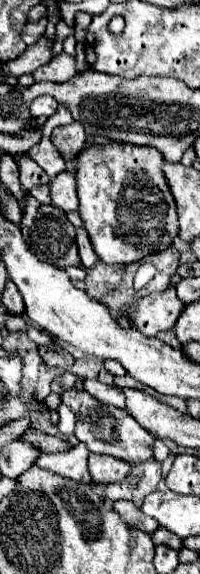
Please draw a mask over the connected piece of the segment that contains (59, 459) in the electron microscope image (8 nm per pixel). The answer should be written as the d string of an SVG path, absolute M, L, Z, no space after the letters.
M79 443L77 447L63 451L63 453L49 453L49 457L39 457L37 465L41 467L49 467L51 471L71 477L73 481L85 481L91 483L89 471L87 471L87 457L89 451L87 447L83 447L83 443Z

